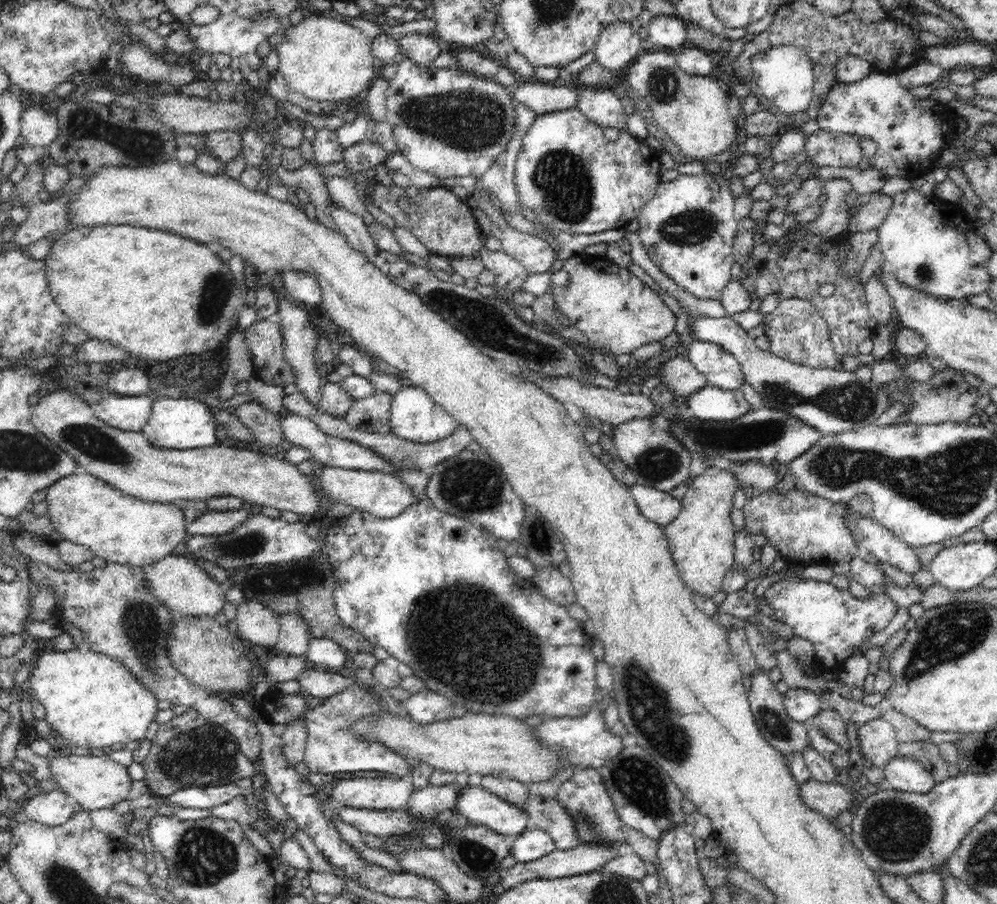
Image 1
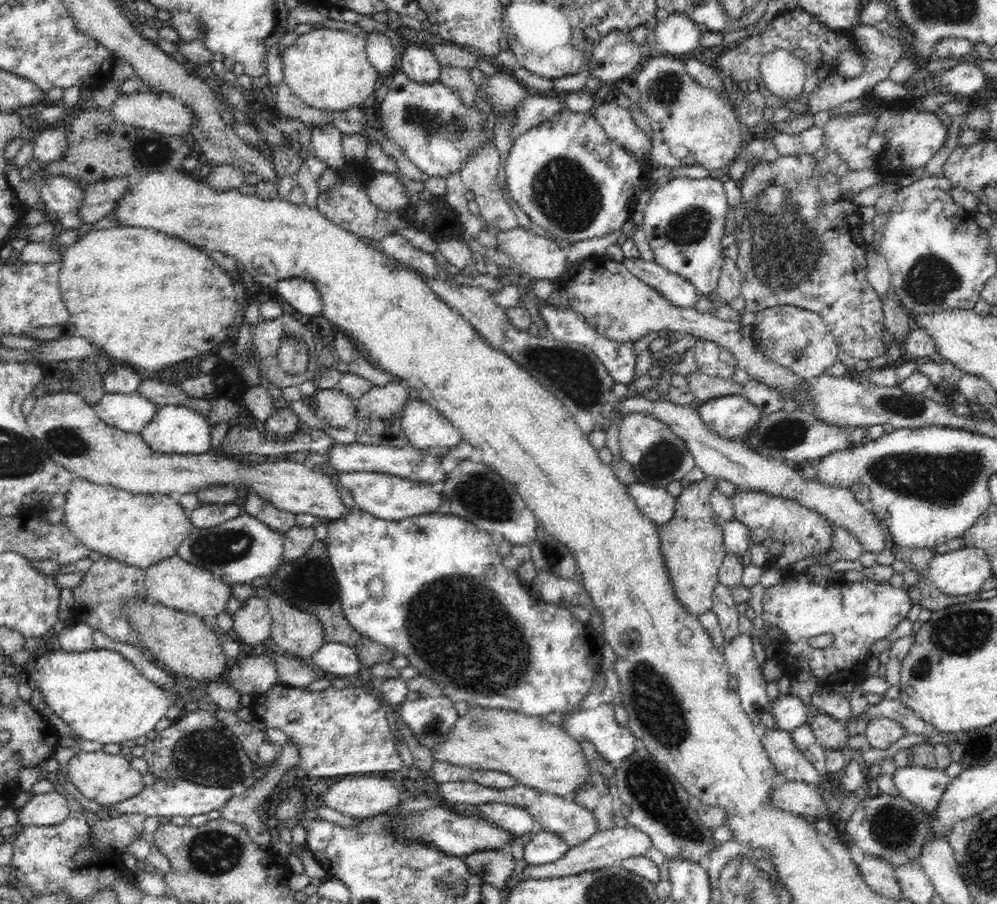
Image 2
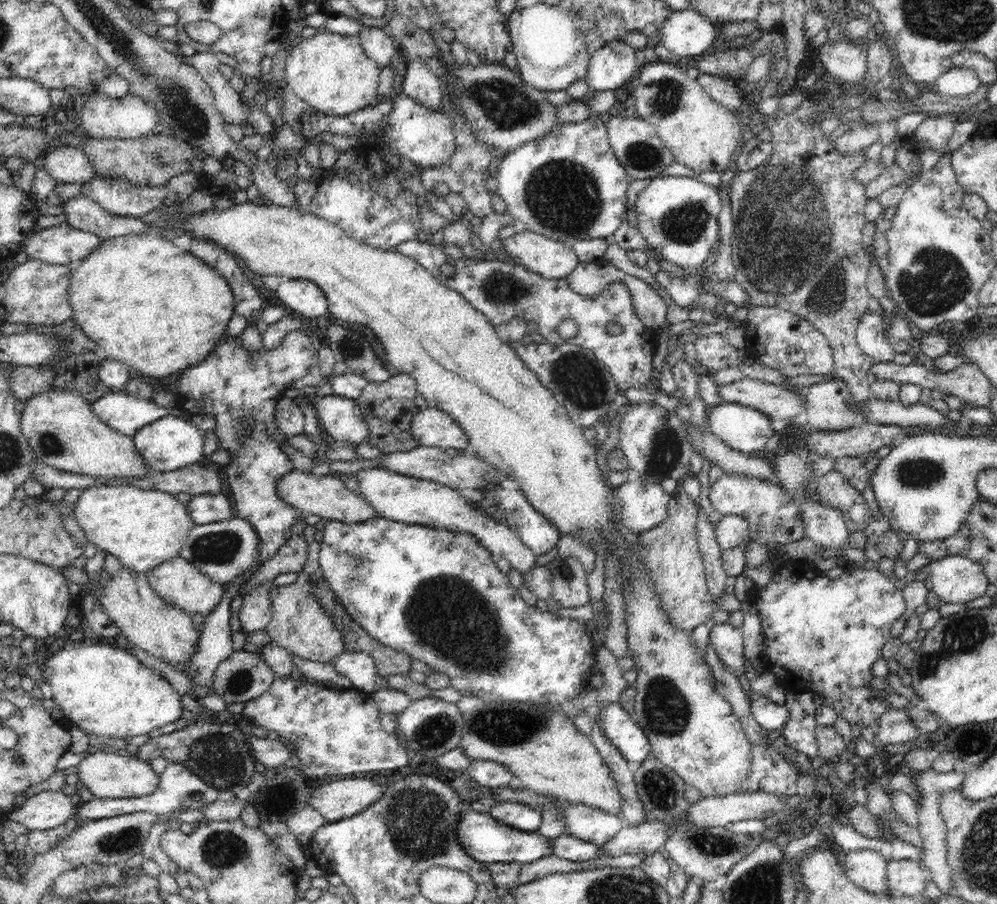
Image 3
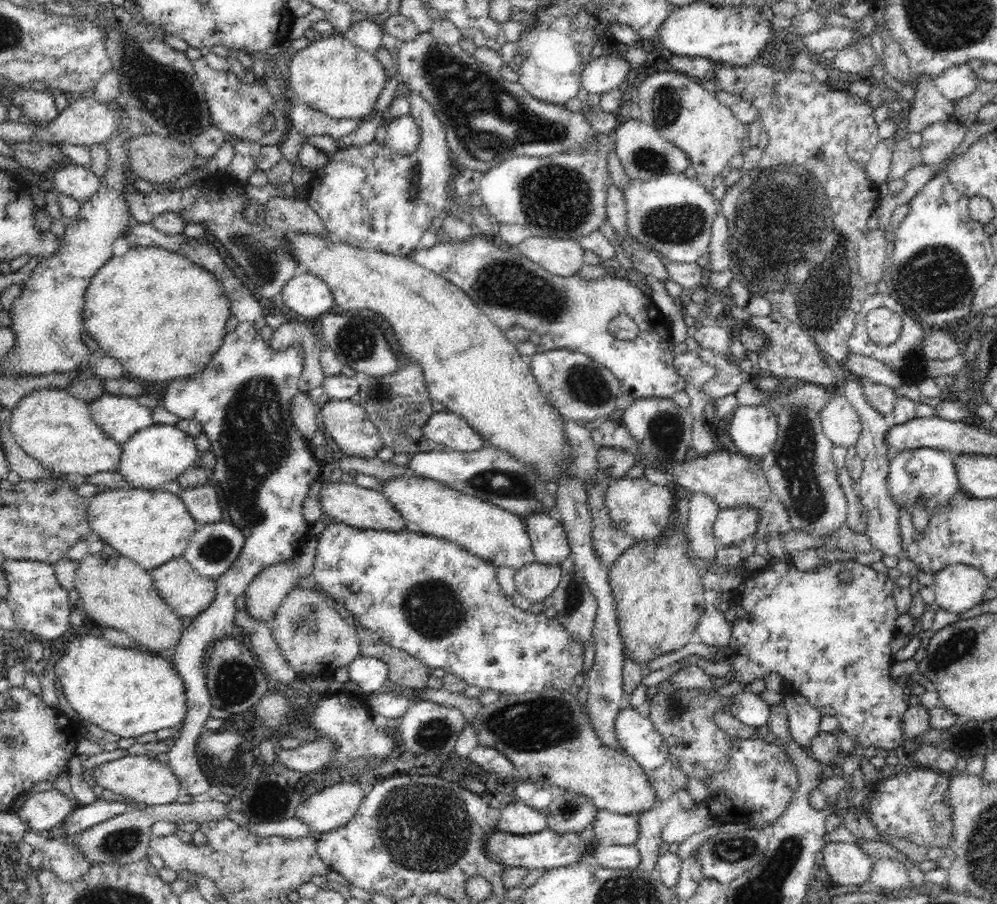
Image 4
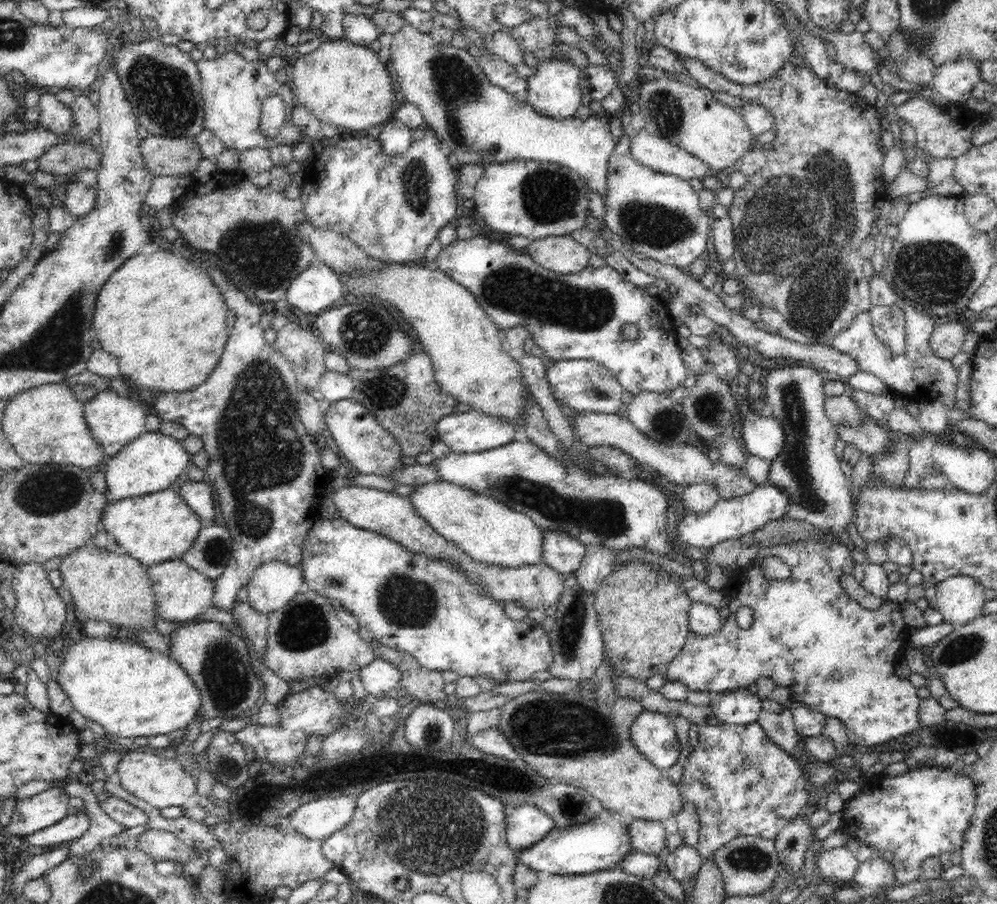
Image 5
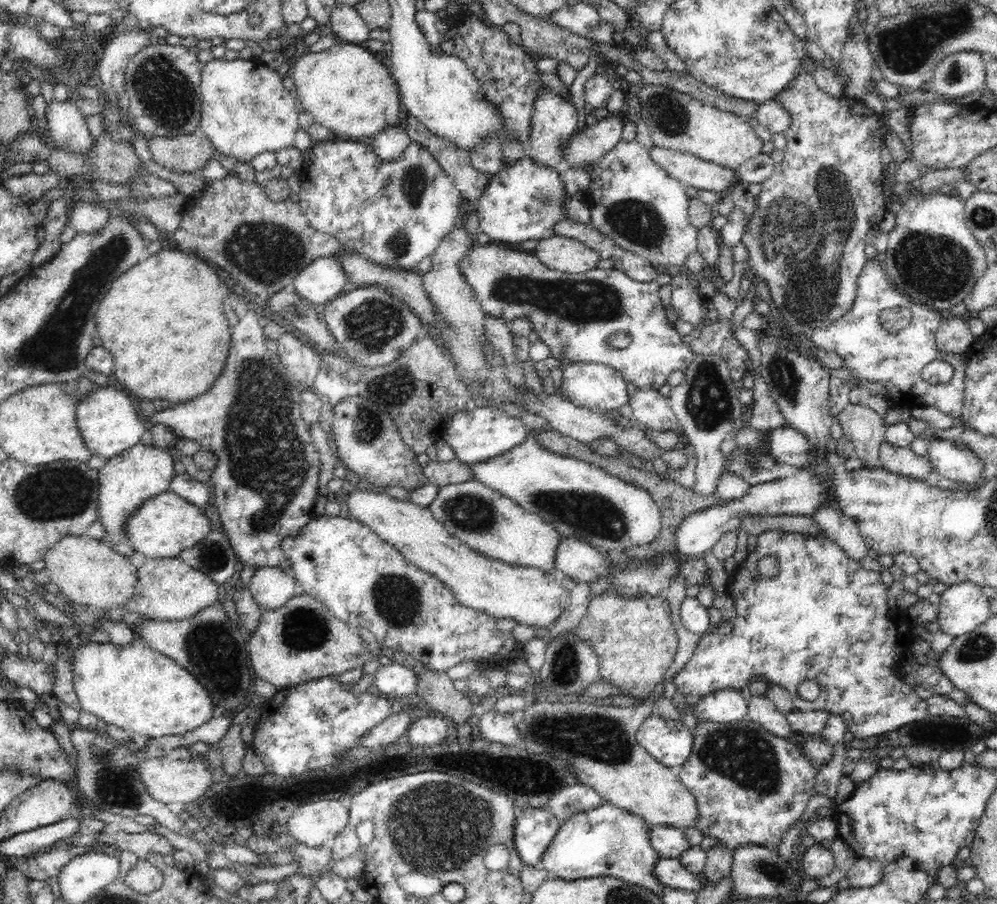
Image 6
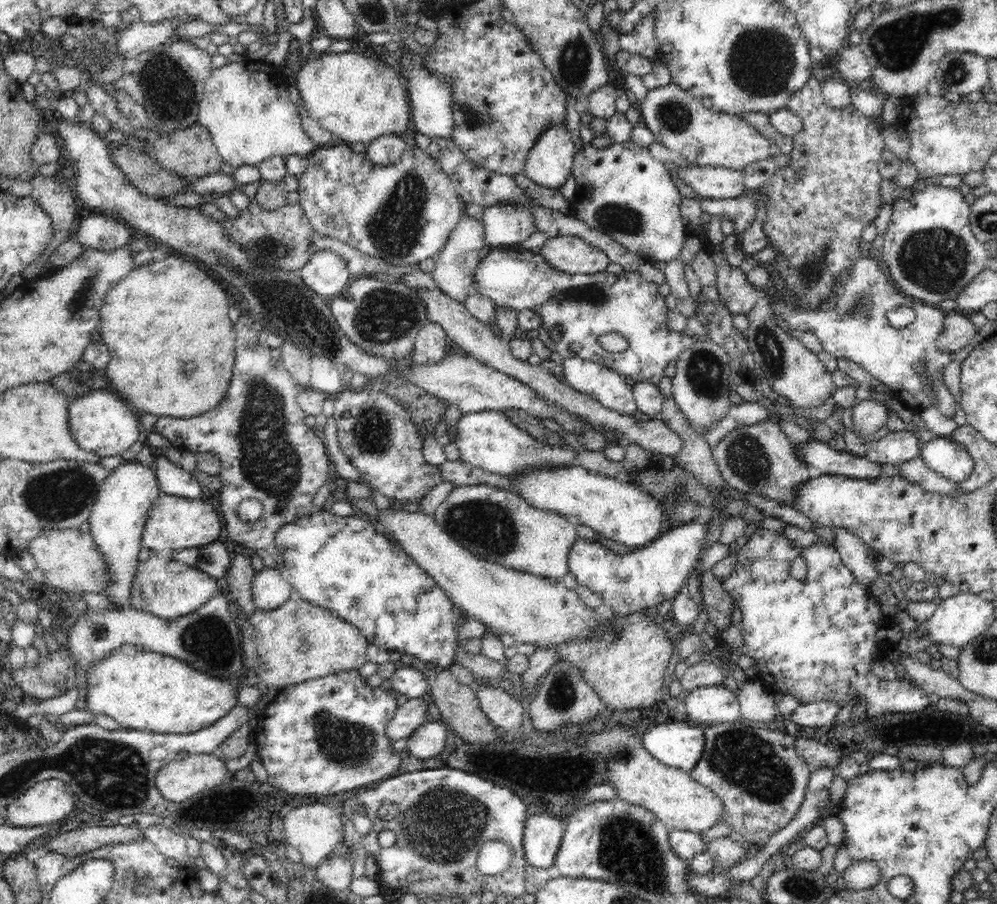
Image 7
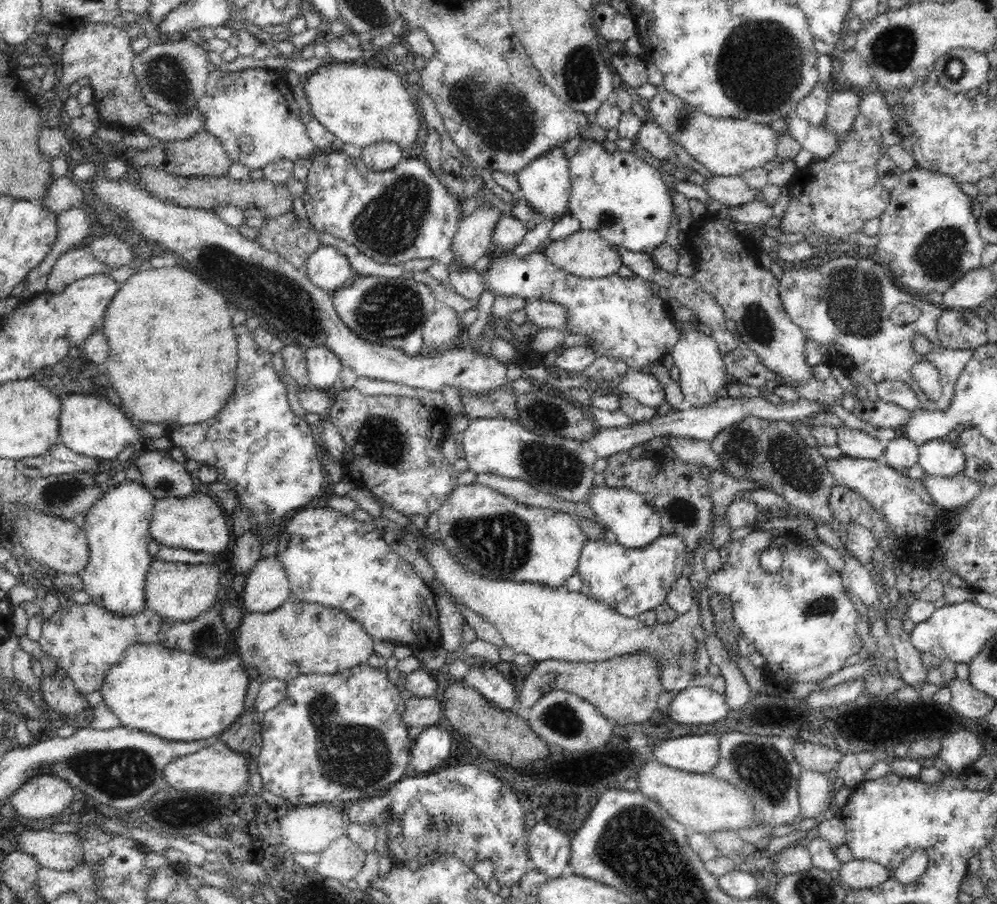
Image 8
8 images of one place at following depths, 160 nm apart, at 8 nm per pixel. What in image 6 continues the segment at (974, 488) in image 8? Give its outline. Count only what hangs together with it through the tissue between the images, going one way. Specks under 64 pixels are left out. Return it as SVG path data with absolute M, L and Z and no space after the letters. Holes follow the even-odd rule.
M882 439L879 446L882 467L899 475L928 480L935 470L928 456L918 456L911 447L896 447Z

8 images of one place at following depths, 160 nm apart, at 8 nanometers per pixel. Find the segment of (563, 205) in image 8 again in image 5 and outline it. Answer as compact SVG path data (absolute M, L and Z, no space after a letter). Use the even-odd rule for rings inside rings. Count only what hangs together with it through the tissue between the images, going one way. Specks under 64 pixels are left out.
M548 56L536 66L536 72L527 79L527 104L530 104L539 114L544 114L555 120L574 118L582 104L580 74L580 68L573 64L570 59L564 59L560 56Z

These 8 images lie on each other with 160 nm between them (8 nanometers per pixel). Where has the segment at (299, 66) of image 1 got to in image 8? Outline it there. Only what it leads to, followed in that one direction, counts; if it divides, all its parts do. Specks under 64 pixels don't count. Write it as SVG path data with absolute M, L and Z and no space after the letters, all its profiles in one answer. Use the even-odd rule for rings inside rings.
M333 61L313 71L303 88L313 119L344 144L365 149L378 142L394 142L403 150L416 143L421 110L408 94L401 75L392 69L365 66L357 61Z

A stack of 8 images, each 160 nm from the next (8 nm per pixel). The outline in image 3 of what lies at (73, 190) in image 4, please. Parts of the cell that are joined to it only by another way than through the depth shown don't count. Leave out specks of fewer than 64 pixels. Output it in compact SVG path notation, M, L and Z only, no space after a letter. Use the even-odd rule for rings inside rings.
M58 146L42 158L42 167L54 178L56 184L78 182L86 184L97 177L90 159L82 147Z

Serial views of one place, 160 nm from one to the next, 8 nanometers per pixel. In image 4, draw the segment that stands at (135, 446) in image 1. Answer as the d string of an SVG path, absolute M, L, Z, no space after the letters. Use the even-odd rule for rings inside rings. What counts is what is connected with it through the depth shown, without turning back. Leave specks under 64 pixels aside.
M40 388L27 394L11 410L10 429L24 452L45 469L74 478L116 471L120 466L122 445L94 422L89 403L72 396L65 389ZM356 483L323 484L318 494L323 512L331 516L333 522L344 523L357 529L399 531L408 529L405 520L384 493L356 485Z

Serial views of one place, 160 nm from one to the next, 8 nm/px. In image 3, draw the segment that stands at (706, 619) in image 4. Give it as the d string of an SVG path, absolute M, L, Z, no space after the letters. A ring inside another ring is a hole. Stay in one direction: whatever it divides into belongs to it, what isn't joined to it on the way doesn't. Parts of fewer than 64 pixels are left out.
M720 617L711 629L708 642L723 664L734 676L746 673L747 660L743 654L745 643L741 627L732 626L724 617Z

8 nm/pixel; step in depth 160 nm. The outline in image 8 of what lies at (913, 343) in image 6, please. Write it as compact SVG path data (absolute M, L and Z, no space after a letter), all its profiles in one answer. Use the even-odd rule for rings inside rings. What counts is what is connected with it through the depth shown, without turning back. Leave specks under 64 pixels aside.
M855 253L835 254L826 260L805 262L798 268L784 271L779 279L779 296L788 318L802 329L806 339L818 342L837 374L858 368L876 384L898 380L916 393L919 410L946 412L950 408L956 382L972 358L972 352L949 352L937 346L925 356L918 355L912 349L912 336L921 334L936 342L936 322L943 308L902 292L888 269L875 256L860 258ZM904 303L917 306L921 315L913 323L896 326L889 315L896 305ZM924 360L932 361L941 377L942 398L939 401L930 400L912 379L912 367Z

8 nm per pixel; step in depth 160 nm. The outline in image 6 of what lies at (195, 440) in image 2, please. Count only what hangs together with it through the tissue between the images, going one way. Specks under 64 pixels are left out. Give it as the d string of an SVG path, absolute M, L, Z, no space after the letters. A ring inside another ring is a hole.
M135 444L108 462L99 471L98 520L108 534L124 534L127 518L149 498L169 490L174 469L175 451L156 445Z

